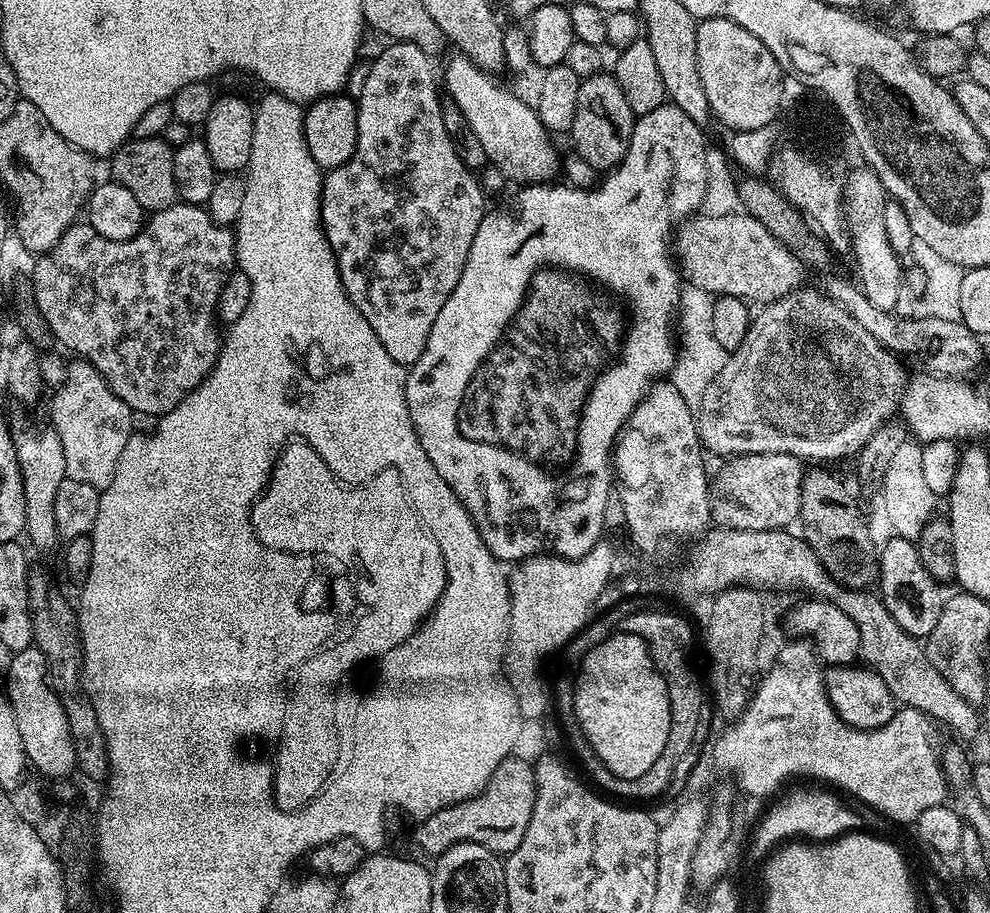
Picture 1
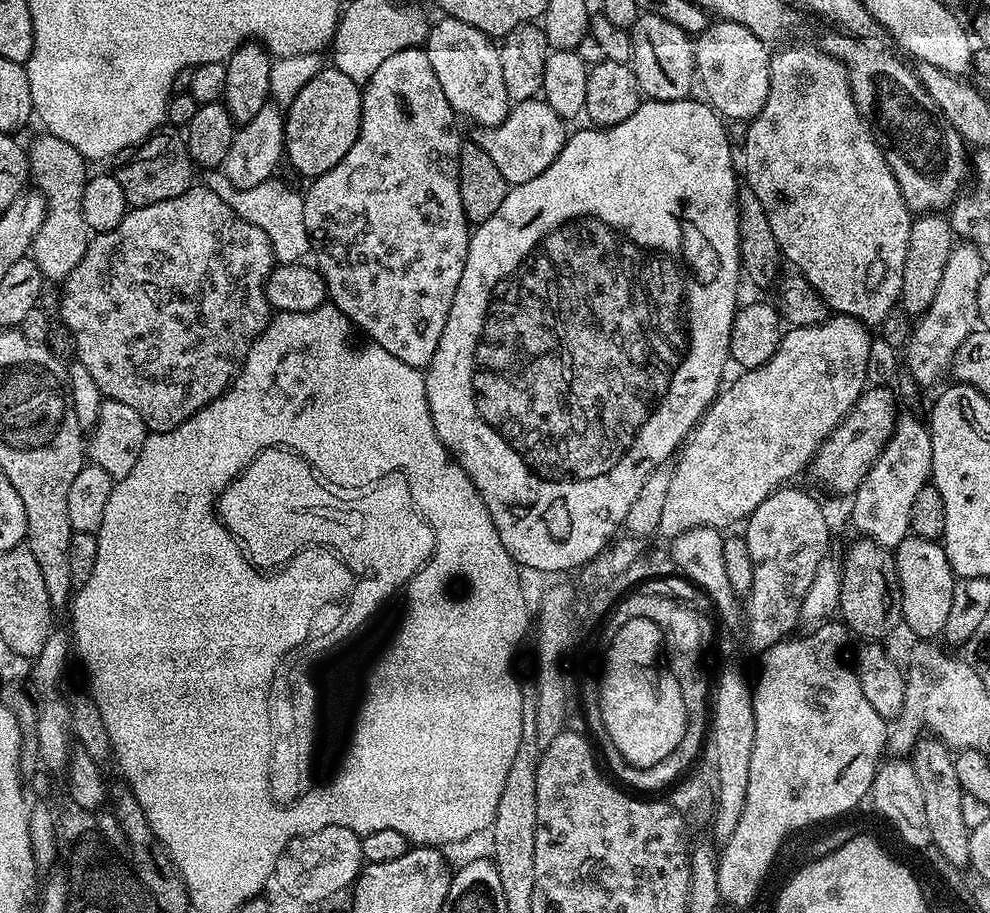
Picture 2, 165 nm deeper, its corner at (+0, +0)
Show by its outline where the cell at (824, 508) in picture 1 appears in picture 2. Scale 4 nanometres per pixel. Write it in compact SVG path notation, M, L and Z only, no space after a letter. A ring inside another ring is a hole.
M873 540L856 541L840 564L840 606L838 616L849 633L857 632L864 642L880 642L902 624L902 594L896 557Z

